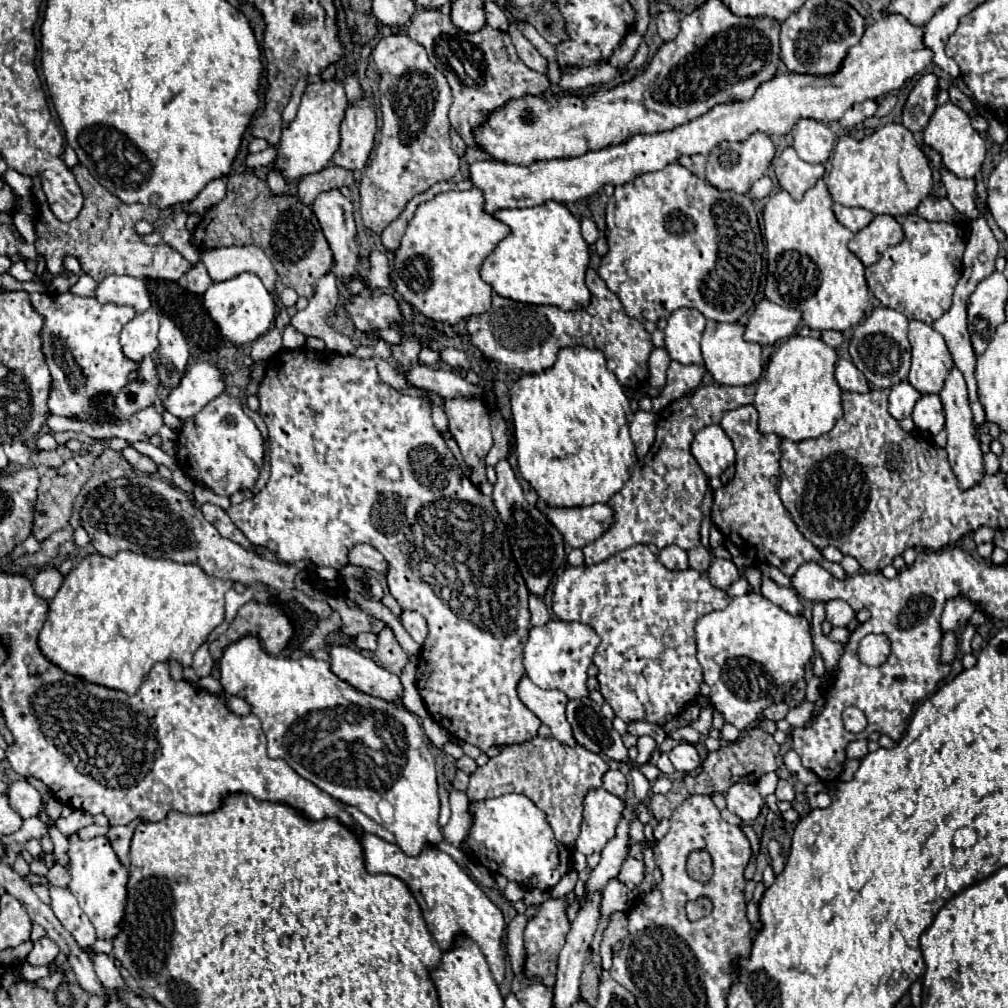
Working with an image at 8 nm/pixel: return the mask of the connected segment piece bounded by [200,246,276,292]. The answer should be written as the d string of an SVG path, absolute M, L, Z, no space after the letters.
M228 246L200 252L200 260L206 264L208 274L214 282L234 278L234 274L254 272L262 284L272 292L276 288L276 270L262 248L256 246Z

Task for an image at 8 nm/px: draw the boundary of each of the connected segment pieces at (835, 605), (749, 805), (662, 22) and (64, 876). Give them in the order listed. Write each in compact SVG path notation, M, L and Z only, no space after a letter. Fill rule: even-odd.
M830 600L826 604L826 620L832 626L848 626L854 616L856 616L856 612L844 600Z
M744 782L732 784L724 796L726 796L726 808L730 812L734 812L736 816L740 816L742 822L756 820L756 816L760 814L760 808L764 804L764 800L756 792L756 788L752 784L744 784Z
M674 10L662 12L656 16L656 26L658 26L658 34L662 36L662 40L674 40L680 30L680 18Z
M54 864L54 868L48 870L48 876L46 878L48 878L48 884L50 886L62 886L62 888L66 888L70 884L70 874L60 864Z

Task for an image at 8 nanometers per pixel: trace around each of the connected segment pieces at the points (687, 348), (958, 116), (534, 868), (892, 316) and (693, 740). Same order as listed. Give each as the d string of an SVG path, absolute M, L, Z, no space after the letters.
M680 308L668 318L666 334L666 350L672 360L680 364L702 364L700 340L706 326L706 318L702 312L694 308Z
M946 102L936 108L928 126L924 128L924 142L930 144L932 148L936 148L942 154L944 166L960 178L976 176L976 172L980 172L980 166L986 156L986 144L982 140L982 136L978 134L978 130L972 128L970 116L952 102Z
M504 794L490 800L480 800L470 804L472 812L472 828L466 840L468 852L472 858L488 868L492 874L504 874L508 880L522 884L524 888L552 890L562 878L562 856L564 856L564 876L570 870L572 850L554 838L552 828L524 794Z
M876 308L862 324L856 326L850 338L850 356L854 366L868 378L872 386L884 390L906 380L910 370L910 342L906 334L908 318L892 308Z
M684 726L684 728L676 730L676 732L672 732L670 736L676 738L678 742L688 742L688 744L698 744L698 740L700 740L700 734L692 726Z

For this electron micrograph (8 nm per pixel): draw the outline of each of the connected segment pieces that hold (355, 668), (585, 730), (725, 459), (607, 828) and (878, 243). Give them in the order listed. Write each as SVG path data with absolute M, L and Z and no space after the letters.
M330 646L332 672L358 688L364 694L382 698L386 702L396 702L402 698L404 688L400 678L384 668L380 668L372 658L346 646Z
M590 698L570 700L566 706L566 718L580 746L612 760L628 762L628 748L622 744L620 734L612 728L612 722L602 714L596 702Z
M704 426L696 432L692 442L692 454L706 472L708 478L720 476L728 466L734 464L732 440L720 426Z
M592 788L584 798L584 820L576 838L576 850L586 856L602 852L604 844L616 836L616 824L620 822L622 810L624 802L618 796L612 796L604 788Z
M888 214L874 216L874 220L856 232L856 236L850 240L848 248L862 260L864 266L874 264L882 252L894 244L898 244L904 238L902 224Z

